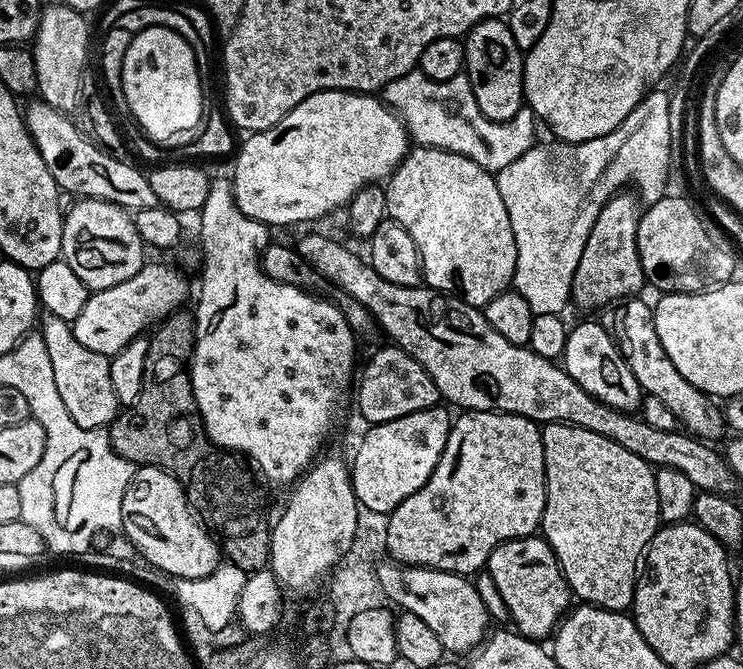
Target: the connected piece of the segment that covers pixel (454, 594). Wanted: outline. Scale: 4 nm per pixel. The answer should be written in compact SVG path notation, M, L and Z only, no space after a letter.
M380 562L376 565L376 578L381 593L385 597L389 596L397 604L397 609L418 614L418 618L422 618L422 622L426 622L426 626L430 626L430 630L438 634L438 642L442 642L445 653L468 651L471 653L484 643L490 632L490 627L488 628L490 617L482 598L478 598L475 583L469 577L460 576L456 572L443 572L437 568L420 568L417 564L387 563Z

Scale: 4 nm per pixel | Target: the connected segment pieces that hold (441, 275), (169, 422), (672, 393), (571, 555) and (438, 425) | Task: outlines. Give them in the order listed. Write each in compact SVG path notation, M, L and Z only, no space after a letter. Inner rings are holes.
M416 146L404 157L404 161L392 171L384 188L387 219L398 222L414 238L414 246L420 255L422 280L437 292L465 300L471 308L484 309L499 292L512 283L515 270L515 240L510 228L510 217L505 203L498 194L495 175L483 169L477 162L450 150Z
M188 310L172 312L165 320L155 325L147 341L146 370L142 374L142 394L138 394L138 402L127 405L108 425L106 429L108 441L111 442L113 450L130 461L133 466L161 468L172 473L184 487L188 505L196 513L200 523L218 537L223 559L227 563L238 566L238 570L242 570L245 574L260 572L263 568L269 567L272 554L270 524L269 521L264 521L263 516L264 492L260 489L261 481L253 465L239 452L220 448L209 438L204 429L204 420L200 416L198 402L194 398L190 371L192 351L196 341L195 315Z
M644 298L625 299L615 309L617 312L613 314L612 324L610 323L612 338L620 345L626 366L630 366L630 374L638 378L641 393L659 398L691 435L704 442L716 442L726 432L721 405L713 397L686 382L682 374L678 374L678 366L670 362L670 354L666 354L666 350L662 350L662 342L658 342L658 330L654 330L653 305L640 299Z
M573 424L543 425L540 437L546 486L544 517L540 520L543 539L554 550L562 574L577 601L611 612L627 613L636 593L642 557L647 553L656 529L662 524L658 514L658 486L653 465L638 458L638 454L630 454L626 446L618 446L618 442L602 438L602 434L594 434L594 430Z
M444 406L427 408L367 429L369 432L356 448L356 457L350 460L354 494L361 508L391 514L427 482L430 474L434 474L434 466L438 466L438 458L442 458L448 431L452 428L447 410Z

